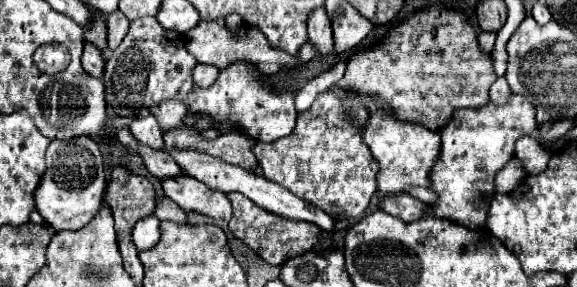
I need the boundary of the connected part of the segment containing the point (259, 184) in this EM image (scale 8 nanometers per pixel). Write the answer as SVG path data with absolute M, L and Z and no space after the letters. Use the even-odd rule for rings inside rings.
M170 150L170 154L174 156L174 162L180 164L182 170L184 170L188 176L192 176L192 178L204 182L204 184L210 186L212 190L218 190L218 192L224 192L224 194L228 194L228 192L240 192L240 194L248 196L250 200L254 200L258 206L262 206L264 210L268 210L268 212L272 212L272 214L278 214L278 216L290 218L290 220L312 222L312 224L316 224L320 230L334 232L334 220L332 220L324 210L320 210L320 208L316 208L316 206L304 202L302 198L294 196L290 190L280 188L280 184L274 184L274 182L266 180L264 176L258 176L258 174L254 174L254 172L248 172L248 170L240 168L240 166L228 164L228 162L224 162L224 160L220 160L220 158L202 154L202 152L198 152L198 150Z

